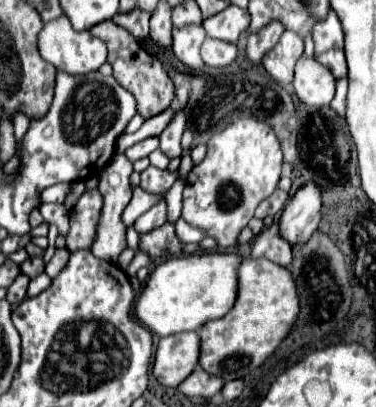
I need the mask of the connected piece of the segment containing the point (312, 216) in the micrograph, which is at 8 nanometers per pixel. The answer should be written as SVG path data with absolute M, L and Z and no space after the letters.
M305 184L285 206L279 218L279 232L291 246L305 244L317 230L321 220L321 190L315 184Z

